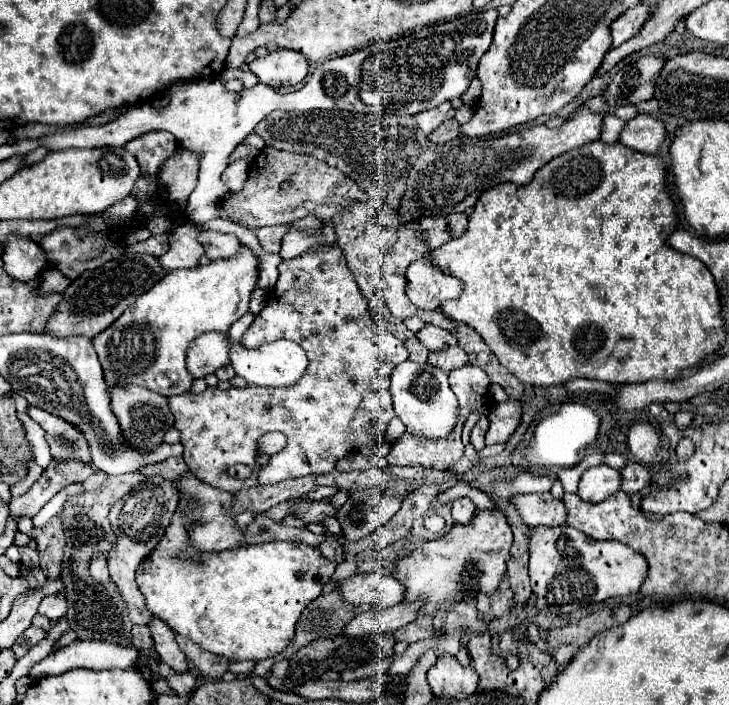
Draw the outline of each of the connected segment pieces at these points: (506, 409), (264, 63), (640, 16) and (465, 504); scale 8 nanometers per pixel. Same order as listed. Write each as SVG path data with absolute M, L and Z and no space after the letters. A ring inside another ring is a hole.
M517 400L497 402L491 406L489 412L489 430L487 430L487 444L507 442L507 438L515 432L521 420L521 408Z
M277 48L263 58L255 58L249 64L249 70L259 78L259 82L281 88L299 84L309 74L309 60L299 52Z
M639 4L639 6L633 6L629 10L625 10L613 24L611 24L611 48L617 48L621 46L623 42L627 42L631 36L635 36L643 22L649 18L649 6L645 4Z
M459 498L451 504L451 512L453 512L455 524L469 524L477 514L477 508L469 498Z

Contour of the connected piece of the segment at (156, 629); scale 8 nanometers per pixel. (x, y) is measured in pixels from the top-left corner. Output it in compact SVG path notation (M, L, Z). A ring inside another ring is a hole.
M156 617L149 624L149 629L155 650L159 654L159 660L169 664L175 672L187 672L187 660L185 660L185 654L179 650L175 632L164 621Z

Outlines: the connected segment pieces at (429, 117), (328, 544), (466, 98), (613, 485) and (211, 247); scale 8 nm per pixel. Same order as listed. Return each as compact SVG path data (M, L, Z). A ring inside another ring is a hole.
M443 102L441 106L437 106L437 108L433 108L433 110L427 110L427 112L417 114L417 116L415 116L417 128L423 130L425 134L431 134L431 132L445 120L449 108L451 108L451 104L449 104L449 102Z
M325 532L325 542L319 546L319 550L323 552L323 556L327 556L329 560L335 560L335 562L343 562L343 554L339 554L339 548L341 544L337 542L337 538L331 534L331 532Z
M473 78L473 80L471 80L471 86L463 92L461 100L463 100L463 104L467 104L467 106L475 106L477 100L479 100L479 96L481 96L481 82L479 82L477 78Z
M595 466L589 468L579 482L577 494L587 502L601 502L605 496L611 496L613 492L621 490L621 472L611 466Z
M201 232L199 240L205 246L205 254L209 260L229 260L241 250L241 242L233 234L221 232Z

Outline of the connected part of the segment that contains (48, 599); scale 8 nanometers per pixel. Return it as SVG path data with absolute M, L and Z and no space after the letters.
M61 594L45 596L41 600L41 604L39 604L39 614L41 616L47 616L49 620L57 620L65 612L67 612L67 602L65 602L65 596L61 596Z

